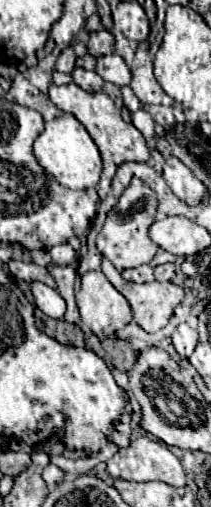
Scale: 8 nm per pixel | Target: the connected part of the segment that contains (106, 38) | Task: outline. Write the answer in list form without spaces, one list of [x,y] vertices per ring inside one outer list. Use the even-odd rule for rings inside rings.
[[[101,29],[89,35],[89,43],[87,43],[87,53],[93,57],[101,57],[101,55],[109,55],[113,53],[115,47],[115,39],[111,35],[111,31]]]

